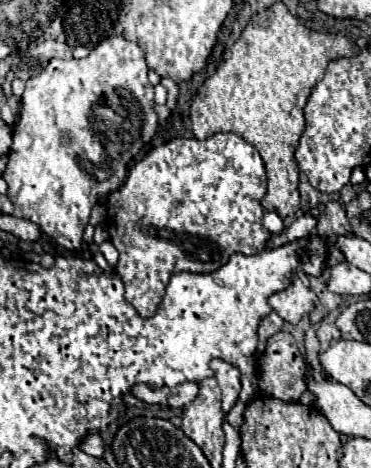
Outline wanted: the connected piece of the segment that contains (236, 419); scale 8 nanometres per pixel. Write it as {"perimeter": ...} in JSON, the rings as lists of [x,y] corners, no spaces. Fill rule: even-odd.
{"perimeter":[[[239,400],[239,402],[231,408],[231,412],[229,412],[229,416],[227,416],[229,424],[231,424],[235,430],[239,430],[241,424],[243,424],[243,412],[245,412],[245,404]]]}

